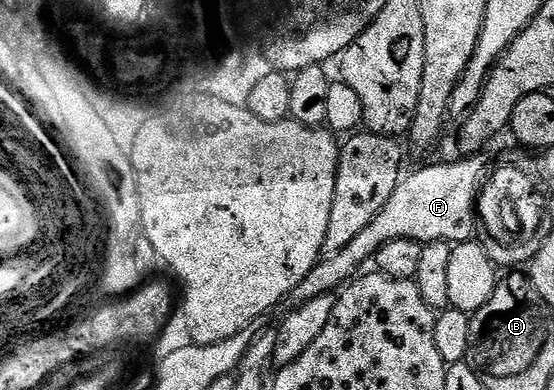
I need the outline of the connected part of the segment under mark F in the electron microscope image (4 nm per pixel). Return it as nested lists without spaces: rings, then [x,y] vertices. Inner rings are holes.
[[[461,157],[458,163],[433,163],[430,167],[421,167],[418,171],[413,171],[402,177],[397,183],[395,193],[391,193],[391,201],[379,209],[379,213],[371,225],[365,229],[353,241],[343,245],[343,249],[330,251],[324,257],[317,260],[316,265],[303,277],[299,285],[289,294],[288,302],[293,307],[303,305],[307,301],[312,301],[314,297],[332,295],[338,289],[344,288],[350,281],[358,278],[361,266],[365,262],[372,260],[379,248],[389,239],[410,239],[422,245],[426,243],[448,243],[456,245],[458,243],[468,243],[474,238],[473,225],[475,229],[475,212],[478,210],[478,194],[487,179],[487,170],[481,157]]]

